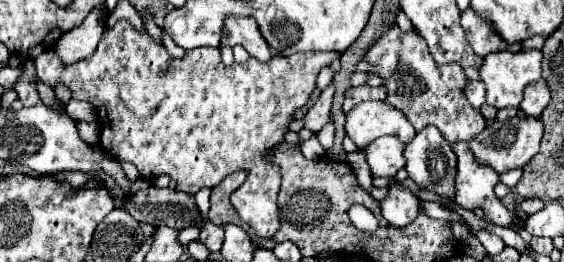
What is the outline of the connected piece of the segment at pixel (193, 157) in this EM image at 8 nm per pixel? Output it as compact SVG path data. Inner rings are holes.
M123 19L103 33L91 57L81 59L71 67L61 67L61 63L55 59L57 67L53 69L53 59L49 59L49 53L41 53L35 57L35 71L43 83L51 87L65 83L71 89L73 99L89 101L97 109L99 127L103 127L103 151L115 159L131 161L143 177L157 177L165 173L177 181L179 191L195 195L203 187L213 189L225 175L233 171L249 171L243 185L233 191L233 207L259 237L273 237L281 227L277 207L279 169L265 161L263 155L271 147L283 143L291 115L307 103L315 89L319 69L335 59L339 59L339 53L295 53L289 57L277 53L267 63L251 57L245 65L233 63L231 67L225 67L221 63L219 49L205 47L187 51L183 59L173 59L163 45L153 41L151 35L137 33L135 27Z

